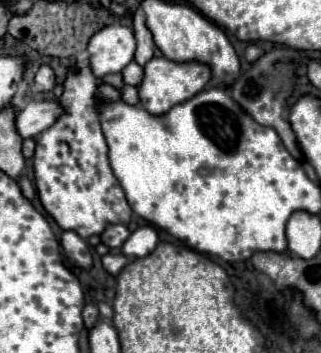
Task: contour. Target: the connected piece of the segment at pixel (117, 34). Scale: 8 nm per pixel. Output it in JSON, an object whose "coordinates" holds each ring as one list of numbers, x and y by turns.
{"coordinates":[[112,24,96,32,88,42,90,70,96,78,122,72,134,60,134,32,122,24]]}

